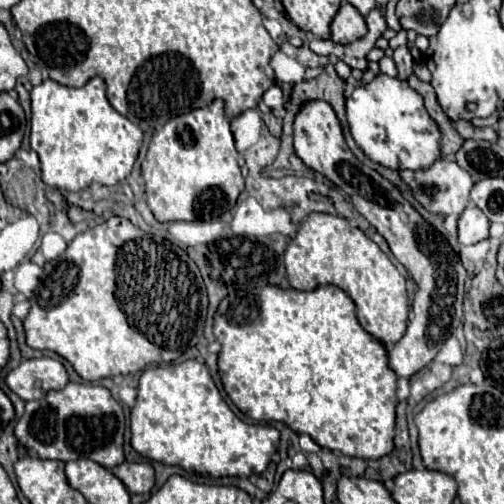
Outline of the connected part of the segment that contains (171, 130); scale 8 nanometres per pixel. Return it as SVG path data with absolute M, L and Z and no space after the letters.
M215 100L205 108L171 118L171 122L153 134L141 170L147 204L159 222L209 222L231 210L245 184L237 166L237 150L223 102Z

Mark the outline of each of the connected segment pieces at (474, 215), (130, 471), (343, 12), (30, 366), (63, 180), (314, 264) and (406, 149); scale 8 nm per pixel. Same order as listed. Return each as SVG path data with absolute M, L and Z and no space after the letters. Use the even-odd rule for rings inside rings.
M467 206L457 222L459 242L461 244L475 244L479 240L489 238L489 222L479 214L477 206Z
M123 462L121 466L115 466L111 472L127 486L131 494L149 494L155 484L153 468L147 462L145 464Z
M341 4L337 16L331 22L331 40L335 44L351 44L367 34L367 24L365 18L355 10L351 4Z
M47 356L23 360L5 378L5 384L11 388L11 392L25 402L45 398L49 390L61 390L67 382L69 380L63 364Z
M99 76L81 88L45 80L31 90L31 148L39 154L47 186L69 192L79 192L95 182L113 186L131 174L141 142L141 128L109 104L105 82Z
M319 212L309 214L287 246L285 266L295 290L315 290L317 286L335 284L347 292L357 306L359 324L379 342L389 346L403 338L409 316L405 278L397 272L387 254L359 228L351 228L345 218Z
M377 74L369 84L357 86L347 98L347 120L357 146L373 162L391 170L419 170L431 166L439 158L439 130L429 118L421 94L407 80Z

